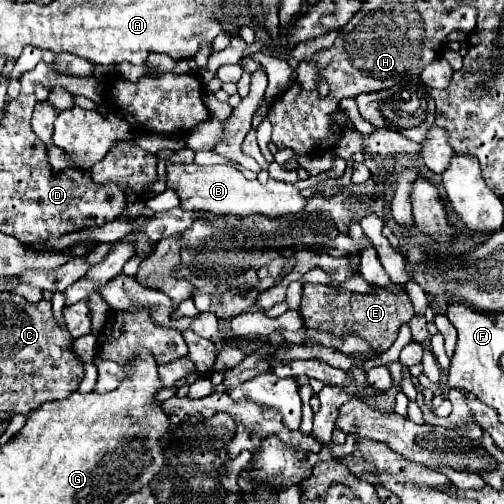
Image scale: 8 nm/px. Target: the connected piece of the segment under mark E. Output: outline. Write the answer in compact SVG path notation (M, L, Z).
M306 283L300 303L300 315L308 329L322 329L332 335L354 333L366 339L366 343L370 343L374 351L384 353L396 341L402 323L406 323L414 315L414 309L410 297L404 291L392 293L390 289L374 287L368 293L348 293L342 289L334 291L334 287L328 285Z

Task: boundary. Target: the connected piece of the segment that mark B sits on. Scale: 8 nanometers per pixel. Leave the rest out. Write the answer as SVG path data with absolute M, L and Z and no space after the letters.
M168 163L166 165L168 181L166 185L180 197L180 207L184 211L208 211L208 213L234 213L234 215L250 215L262 213L268 217L280 217L284 213L302 213L306 199L292 183L268 179L264 185L254 179L248 181L238 169L230 165L196 165L196 163Z

